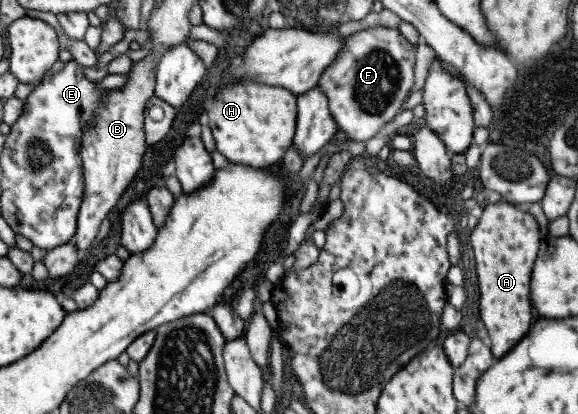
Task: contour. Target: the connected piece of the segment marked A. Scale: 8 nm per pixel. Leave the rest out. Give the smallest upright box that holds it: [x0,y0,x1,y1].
[469,201,538,359]

